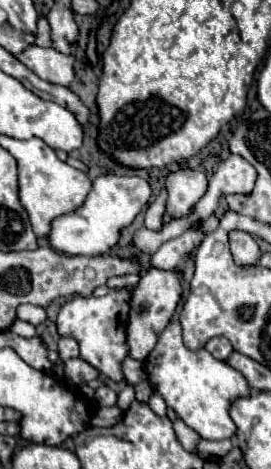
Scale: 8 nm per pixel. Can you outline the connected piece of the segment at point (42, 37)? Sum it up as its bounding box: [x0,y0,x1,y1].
[36,17,52,47]

